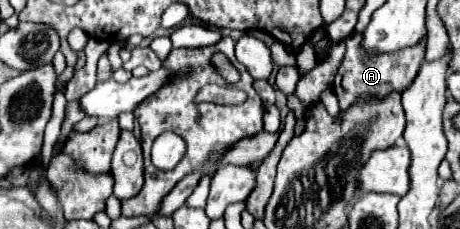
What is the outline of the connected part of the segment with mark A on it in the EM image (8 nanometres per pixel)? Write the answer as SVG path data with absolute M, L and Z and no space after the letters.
M354 32L350 34L346 40L346 56L338 68L338 74L334 78L334 94L340 100L340 112L348 110L354 102L358 102L360 98L384 98L392 92L404 92L412 80L416 78L416 72L420 70L420 64L424 60L424 44L420 42L420 46L412 46L412 48L404 48L404 50L396 50L390 52L386 56L382 54L364 54L362 50L362 34Z

